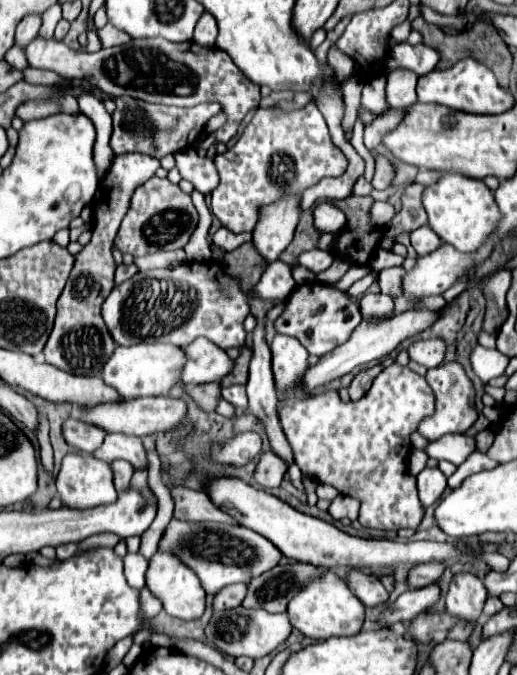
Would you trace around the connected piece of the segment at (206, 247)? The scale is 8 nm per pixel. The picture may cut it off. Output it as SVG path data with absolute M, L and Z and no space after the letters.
M192 191L192 201L194 201L194 207L198 209L200 213L200 223L194 231L194 235L190 237L188 245L184 247L186 255L188 255L188 261L210 261L210 243L206 241L206 233L210 229L210 223L212 223L212 215L208 211L208 205L204 201L204 195L200 191Z

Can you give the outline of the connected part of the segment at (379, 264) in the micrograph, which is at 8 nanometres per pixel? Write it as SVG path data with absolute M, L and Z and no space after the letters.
M376 249L372 259L370 259L370 267L376 269L376 271L382 271L386 267L398 267L401 266L402 257L395 253L390 253L390 251L384 251L384 249Z

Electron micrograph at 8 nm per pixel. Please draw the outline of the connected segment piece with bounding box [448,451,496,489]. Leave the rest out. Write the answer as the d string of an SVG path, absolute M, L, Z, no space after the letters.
M474 451L474 453L456 469L456 473L448 477L448 487L450 487L450 489L456 489L468 475L474 475L474 473L480 473L480 471L486 471L486 469L492 469L492 467L496 467L496 463L492 463L492 459L488 459L486 453Z

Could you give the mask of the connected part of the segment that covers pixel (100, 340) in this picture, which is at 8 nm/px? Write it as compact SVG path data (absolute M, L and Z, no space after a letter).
M124 153L124 155L114 157L112 167L108 169L106 177L100 179L98 191L92 199L92 211L94 211L92 241L86 247L82 247L78 255L74 255L76 263L58 299L58 313L56 313L54 329L44 347L44 359L50 365L56 365L74 375L100 377L102 365L106 363L108 355L112 355L114 351L114 339L100 313L104 299L114 289L116 263L112 259L112 243L118 233L120 221L124 213L128 211L128 203L130 203L134 189L146 183L156 173L158 167L160 167L158 159L152 159L140 153Z

